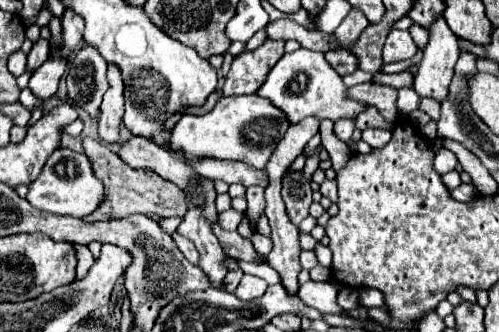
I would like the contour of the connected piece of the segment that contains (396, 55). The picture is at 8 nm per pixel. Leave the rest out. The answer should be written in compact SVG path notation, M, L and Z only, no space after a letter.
M392 29L386 43L384 43L384 51L382 51L382 59L384 63L392 63L392 61L402 61L402 59L412 59L416 55L418 47L414 45L412 37L408 31L400 31L400 29Z

